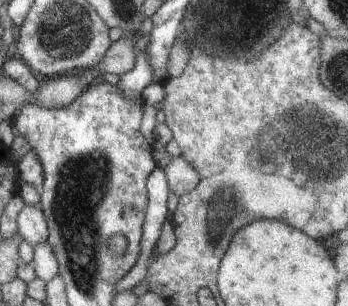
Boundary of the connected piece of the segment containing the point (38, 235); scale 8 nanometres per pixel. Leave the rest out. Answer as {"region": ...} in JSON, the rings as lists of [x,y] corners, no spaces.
{"region":[[[39,205],[26,207],[18,216],[18,233],[22,240],[26,240],[31,246],[47,243],[50,236],[47,216]]]}

